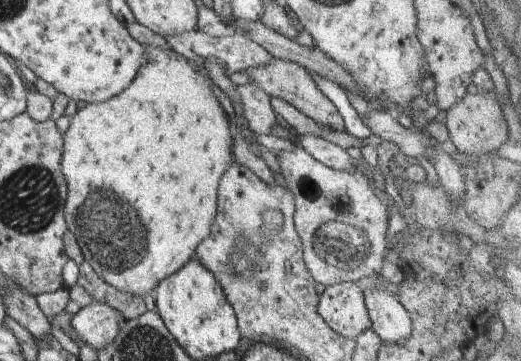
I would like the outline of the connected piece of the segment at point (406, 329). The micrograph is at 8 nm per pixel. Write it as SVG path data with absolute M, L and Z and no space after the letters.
M384 286L366 288L363 292L371 328L382 341L396 343L407 340L413 333L412 313L400 303L398 296Z

